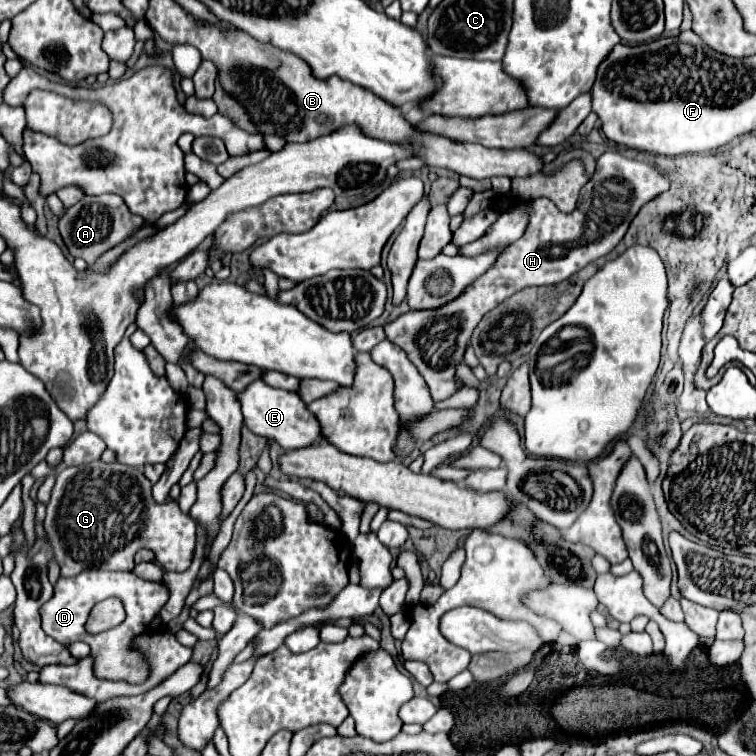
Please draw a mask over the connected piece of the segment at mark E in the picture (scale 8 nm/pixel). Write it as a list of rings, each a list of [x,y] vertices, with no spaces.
[[[255,380],[243,392],[237,394],[237,400],[241,404],[245,426],[253,434],[259,434],[263,438],[273,438],[283,450],[305,448],[305,444],[315,444],[321,438],[319,432],[321,428],[317,424],[317,418],[311,416],[311,412],[295,392],[273,388],[263,380]]]

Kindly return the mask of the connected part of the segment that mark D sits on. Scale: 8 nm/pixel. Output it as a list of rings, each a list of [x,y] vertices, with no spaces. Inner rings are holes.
[[[89,570],[81,572],[73,578],[59,578],[55,584],[55,594],[49,602],[41,606],[41,618],[43,618],[43,630],[51,638],[55,638],[61,644],[71,644],[75,640],[83,640],[91,646],[91,654],[95,656],[95,674],[103,680],[127,680],[127,682],[141,682],[147,678],[149,668],[143,660],[143,656],[133,648],[133,640],[149,630],[149,622],[161,606],[167,602],[169,592],[161,582],[149,582],[133,572],[109,572],[109,570]],[[109,596],[117,596],[125,606],[125,620],[117,624],[115,628],[109,628],[99,634],[89,634],[85,630],[87,616],[91,608],[97,604],[97,600],[105,600]]]

